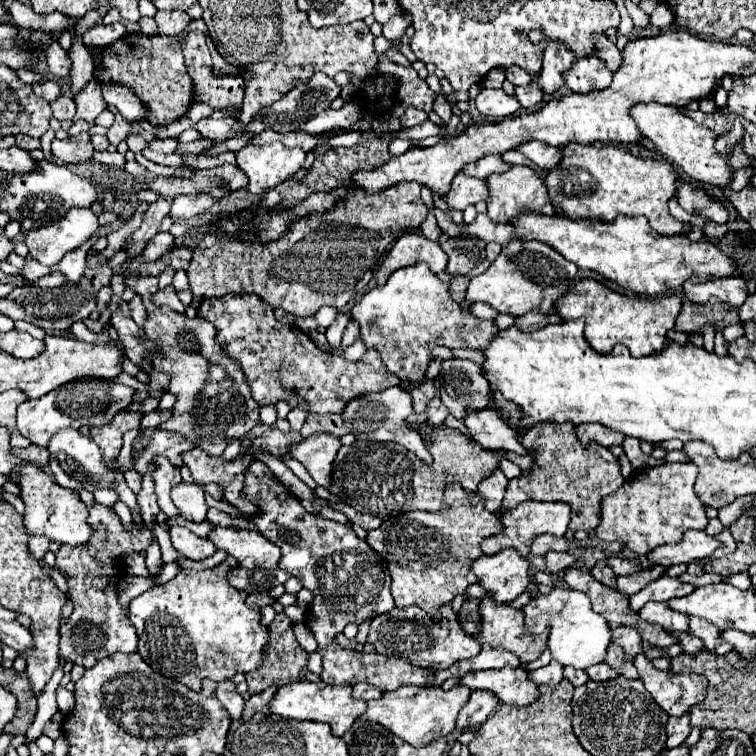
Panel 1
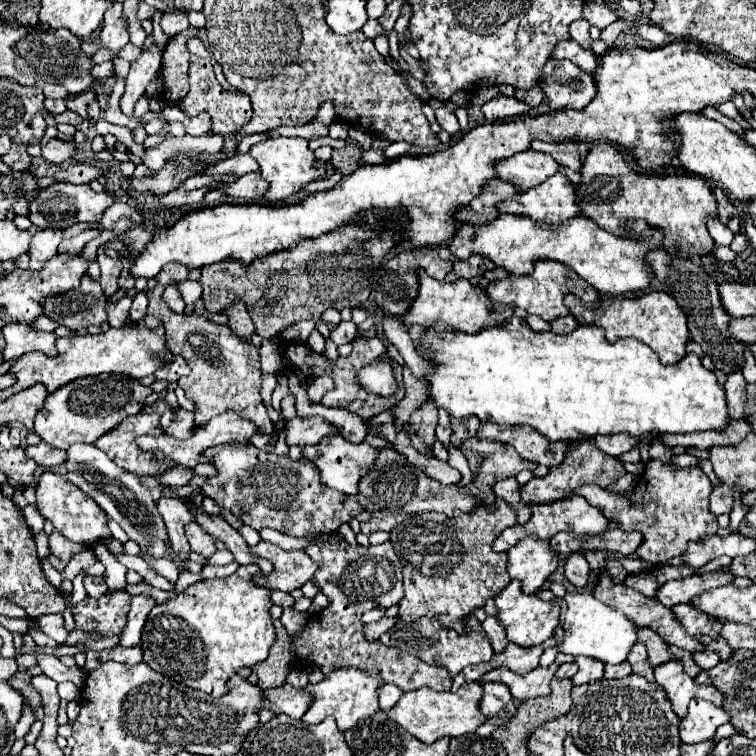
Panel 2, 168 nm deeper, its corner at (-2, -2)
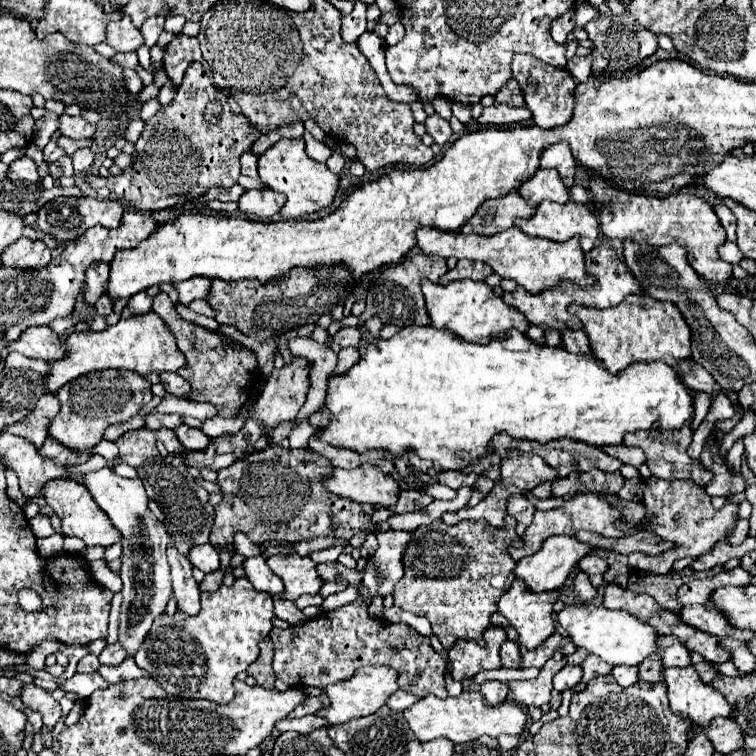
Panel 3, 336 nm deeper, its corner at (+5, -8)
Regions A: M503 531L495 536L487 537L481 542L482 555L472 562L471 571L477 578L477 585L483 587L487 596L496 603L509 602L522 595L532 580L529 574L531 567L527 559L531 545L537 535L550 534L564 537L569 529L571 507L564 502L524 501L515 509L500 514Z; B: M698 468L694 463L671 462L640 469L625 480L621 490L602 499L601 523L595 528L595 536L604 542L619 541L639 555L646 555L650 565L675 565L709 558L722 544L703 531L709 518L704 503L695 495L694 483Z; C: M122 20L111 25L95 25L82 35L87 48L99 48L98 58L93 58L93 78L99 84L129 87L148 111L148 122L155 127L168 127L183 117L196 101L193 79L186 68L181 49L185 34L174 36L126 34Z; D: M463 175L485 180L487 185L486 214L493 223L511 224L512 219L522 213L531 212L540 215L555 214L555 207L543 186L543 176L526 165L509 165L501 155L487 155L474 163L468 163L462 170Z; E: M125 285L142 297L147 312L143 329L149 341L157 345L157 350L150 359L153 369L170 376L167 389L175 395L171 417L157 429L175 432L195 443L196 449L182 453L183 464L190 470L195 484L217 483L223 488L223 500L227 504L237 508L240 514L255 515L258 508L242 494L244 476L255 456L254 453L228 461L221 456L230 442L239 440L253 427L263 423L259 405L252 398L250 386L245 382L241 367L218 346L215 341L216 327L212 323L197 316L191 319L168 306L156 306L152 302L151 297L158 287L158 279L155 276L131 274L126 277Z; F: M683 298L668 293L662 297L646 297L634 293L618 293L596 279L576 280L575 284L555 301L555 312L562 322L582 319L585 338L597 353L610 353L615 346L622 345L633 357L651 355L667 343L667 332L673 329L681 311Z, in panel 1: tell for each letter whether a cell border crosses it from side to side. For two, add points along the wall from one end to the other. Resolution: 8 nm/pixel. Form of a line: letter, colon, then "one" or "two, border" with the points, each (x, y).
A: two, border (482, 554), (494, 554), (503, 548), (512, 547), (521, 556), (526, 558)
B: two, border (702, 530), (687, 529), (681, 535), (678, 542), (661, 544), (645, 554)
C: two, border (126, 35), (112, 42), (99, 48)
D: two, border (510, 166), (503, 171), (493, 172), (484, 179)
E: two, border (195, 447), (197, 446), (210, 456), (221, 456)
F: one

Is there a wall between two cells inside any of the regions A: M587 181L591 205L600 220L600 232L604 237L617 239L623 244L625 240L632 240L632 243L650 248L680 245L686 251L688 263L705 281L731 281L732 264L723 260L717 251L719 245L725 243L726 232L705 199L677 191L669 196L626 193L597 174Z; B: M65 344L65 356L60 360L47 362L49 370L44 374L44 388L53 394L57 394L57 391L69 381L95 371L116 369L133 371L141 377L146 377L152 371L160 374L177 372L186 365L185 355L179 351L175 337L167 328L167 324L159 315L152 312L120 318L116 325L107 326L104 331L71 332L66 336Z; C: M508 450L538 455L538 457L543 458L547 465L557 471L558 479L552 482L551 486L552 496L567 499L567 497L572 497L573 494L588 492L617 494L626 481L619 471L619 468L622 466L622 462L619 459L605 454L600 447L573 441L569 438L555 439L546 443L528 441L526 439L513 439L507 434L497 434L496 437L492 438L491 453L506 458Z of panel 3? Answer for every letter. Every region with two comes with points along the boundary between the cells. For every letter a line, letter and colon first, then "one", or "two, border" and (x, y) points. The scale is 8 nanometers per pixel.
A: one
B: one
C: two, border (618, 471), (609, 472), (594, 467), (586, 471), (574, 470), (558, 478)

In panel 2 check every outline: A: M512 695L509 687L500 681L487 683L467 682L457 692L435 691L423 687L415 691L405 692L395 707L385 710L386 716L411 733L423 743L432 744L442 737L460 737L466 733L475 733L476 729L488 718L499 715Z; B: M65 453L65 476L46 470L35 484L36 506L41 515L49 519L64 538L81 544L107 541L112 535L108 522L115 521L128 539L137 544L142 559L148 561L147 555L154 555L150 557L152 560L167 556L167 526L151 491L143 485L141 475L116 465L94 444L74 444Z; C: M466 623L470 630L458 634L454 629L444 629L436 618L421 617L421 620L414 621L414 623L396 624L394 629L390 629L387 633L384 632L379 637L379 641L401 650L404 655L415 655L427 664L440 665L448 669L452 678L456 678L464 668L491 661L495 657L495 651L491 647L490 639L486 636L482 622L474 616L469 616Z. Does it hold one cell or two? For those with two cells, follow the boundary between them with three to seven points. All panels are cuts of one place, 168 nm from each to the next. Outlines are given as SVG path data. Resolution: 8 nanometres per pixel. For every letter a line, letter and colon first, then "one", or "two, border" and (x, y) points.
A: two, border (483, 684), (479, 708), (488, 717)
B: two, border (64, 477), (85, 492), (109, 519)
C: one

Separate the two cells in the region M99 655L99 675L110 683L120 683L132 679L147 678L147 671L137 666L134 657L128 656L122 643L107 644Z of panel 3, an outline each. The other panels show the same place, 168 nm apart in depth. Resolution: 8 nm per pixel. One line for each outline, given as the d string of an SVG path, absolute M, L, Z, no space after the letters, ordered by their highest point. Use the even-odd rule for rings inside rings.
M117 641L116 643L107 644L105 649L103 649L99 655L100 664L104 665L116 665L122 663L128 654L126 649L122 647L122 643Z
M126 657L122 663L116 665L100 664L98 669L99 675L110 683L120 683L132 679L147 678L147 671L137 666L134 657Z

